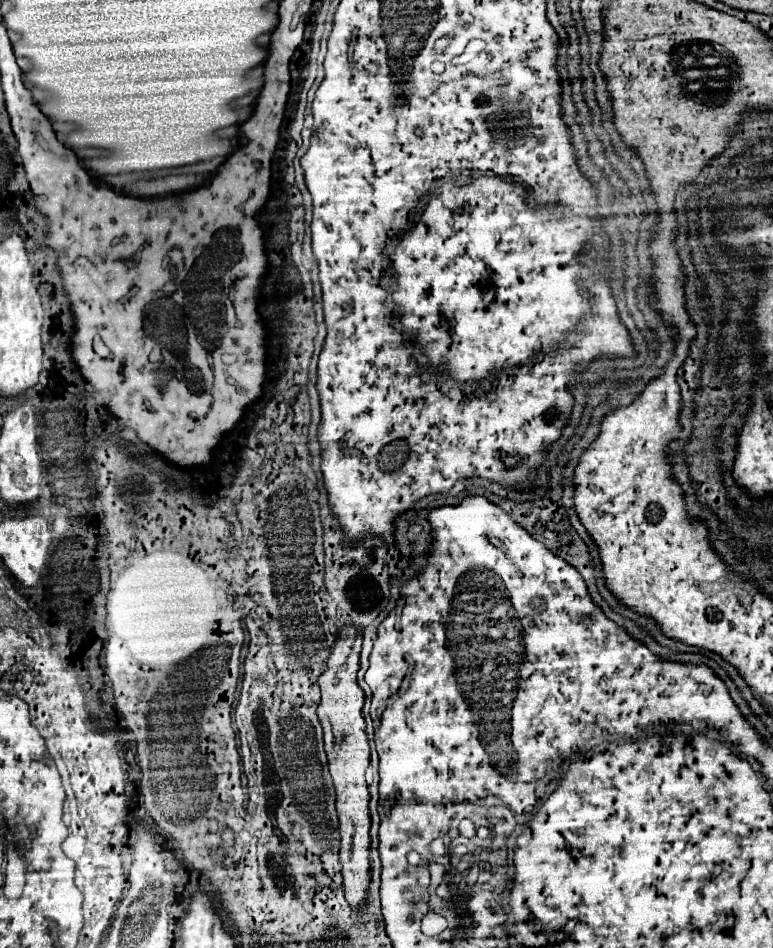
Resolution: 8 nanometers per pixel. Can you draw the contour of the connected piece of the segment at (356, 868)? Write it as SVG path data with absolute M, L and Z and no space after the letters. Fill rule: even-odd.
M348 624L348 628L338 630L338 642L332 646L330 656L326 658L326 670L318 678L322 700L318 704L318 720L324 728L324 746L326 756L330 764L330 774L336 788L336 810L340 820L340 836L342 836L342 848L340 848L340 864L342 864L342 876L344 876L344 890L346 900L352 906L360 906L366 900L368 882L370 882L370 860L368 860L368 846L370 846L370 812L368 812L368 786L364 780L364 772L370 764L370 748L366 738L366 724L362 718L362 706L364 706L364 692L358 686L356 674L358 674L358 658L360 658L360 646L362 646L362 634Z

